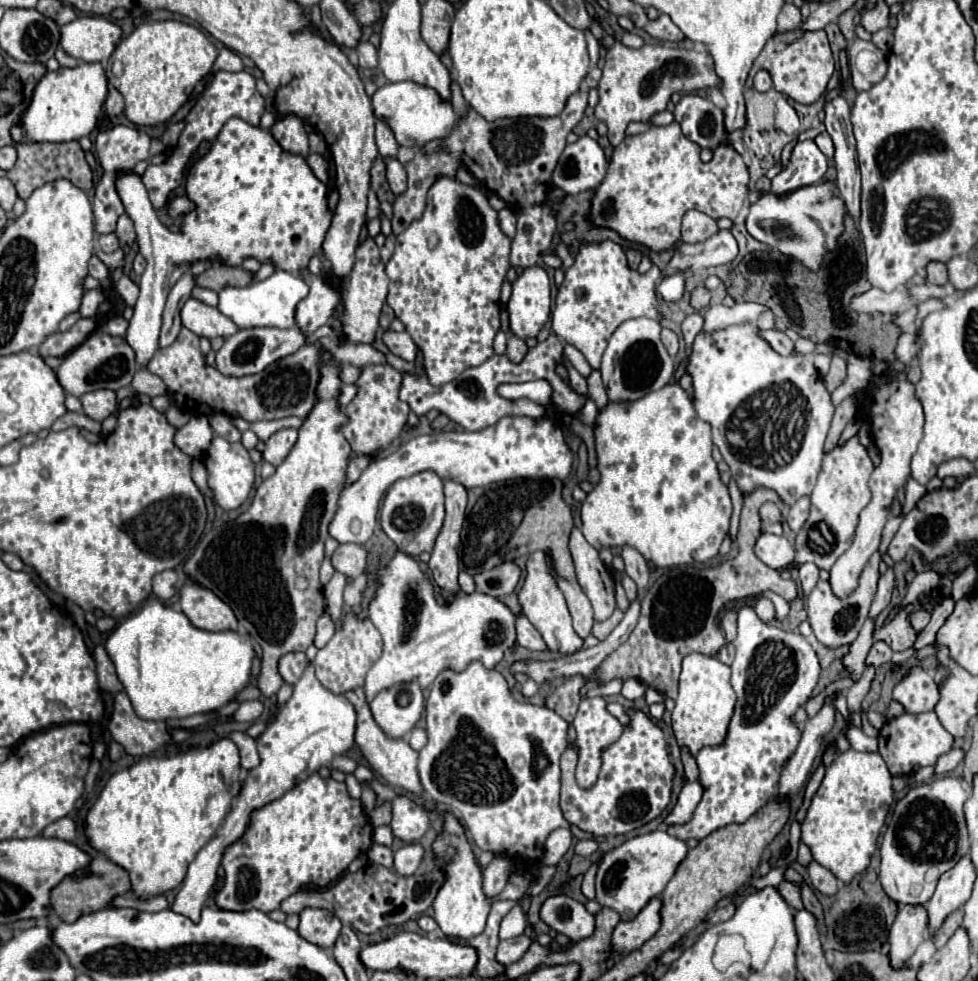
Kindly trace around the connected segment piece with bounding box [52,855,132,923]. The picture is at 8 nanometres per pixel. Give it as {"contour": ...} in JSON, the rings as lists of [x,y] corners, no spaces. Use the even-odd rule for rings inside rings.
{"contour":[[[98,855],[92,859],[90,867],[88,867],[90,875],[82,877],[80,873],[76,877],[66,877],[54,891],[52,891],[52,907],[56,911],[56,915],[60,917],[60,921],[64,923],[74,923],[74,919],[80,919],[82,915],[90,913],[90,911],[100,911],[100,909],[108,909],[112,907],[114,897],[130,893],[132,885],[130,885],[130,877],[128,871],[122,869],[120,865],[112,863],[108,857]]]}

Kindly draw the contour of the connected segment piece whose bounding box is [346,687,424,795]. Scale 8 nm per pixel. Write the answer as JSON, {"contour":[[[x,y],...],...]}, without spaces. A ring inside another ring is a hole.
{"contour":[[[358,687],[354,691],[348,691],[346,693],[346,699],[354,705],[356,709],[356,735],[354,735],[354,741],[358,745],[358,749],[362,751],[364,759],[370,763],[370,767],[382,775],[390,785],[394,787],[400,787],[412,795],[424,795],[422,791],[422,783],[418,779],[418,769],[416,769],[416,763],[418,763],[418,753],[404,741],[404,739],[390,739],[380,727],[378,723],[374,721],[370,709],[368,709],[368,703],[366,703],[366,695],[364,695],[364,689]]]}

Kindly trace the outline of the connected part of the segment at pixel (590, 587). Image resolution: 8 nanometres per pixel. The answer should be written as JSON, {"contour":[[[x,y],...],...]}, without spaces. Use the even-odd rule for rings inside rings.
{"contour":[[[580,527],[572,529],[570,543],[576,577],[594,607],[594,621],[606,621],[616,609],[614,581],[606,565],[600,561],[598,551],[584,539]]]}

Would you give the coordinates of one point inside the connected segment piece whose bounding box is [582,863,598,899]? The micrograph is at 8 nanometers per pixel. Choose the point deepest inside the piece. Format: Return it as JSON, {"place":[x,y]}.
{"place":[588,884]}

